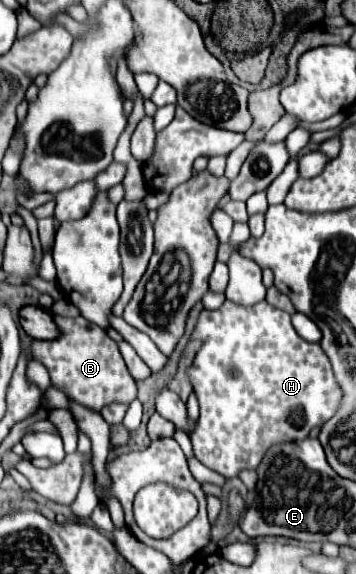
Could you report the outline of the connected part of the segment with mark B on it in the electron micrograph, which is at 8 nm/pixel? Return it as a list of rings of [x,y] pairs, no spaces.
[[[68,317],[68,321],[56,321],[56,325],[60,331],[58,339],[32,341],[32,359],[48,369],[52,387],[96,413],[110,403],[132,403],[136,399],[136,383],[126,369],[116,341],[112,341],[102,327],[84,317]]]

